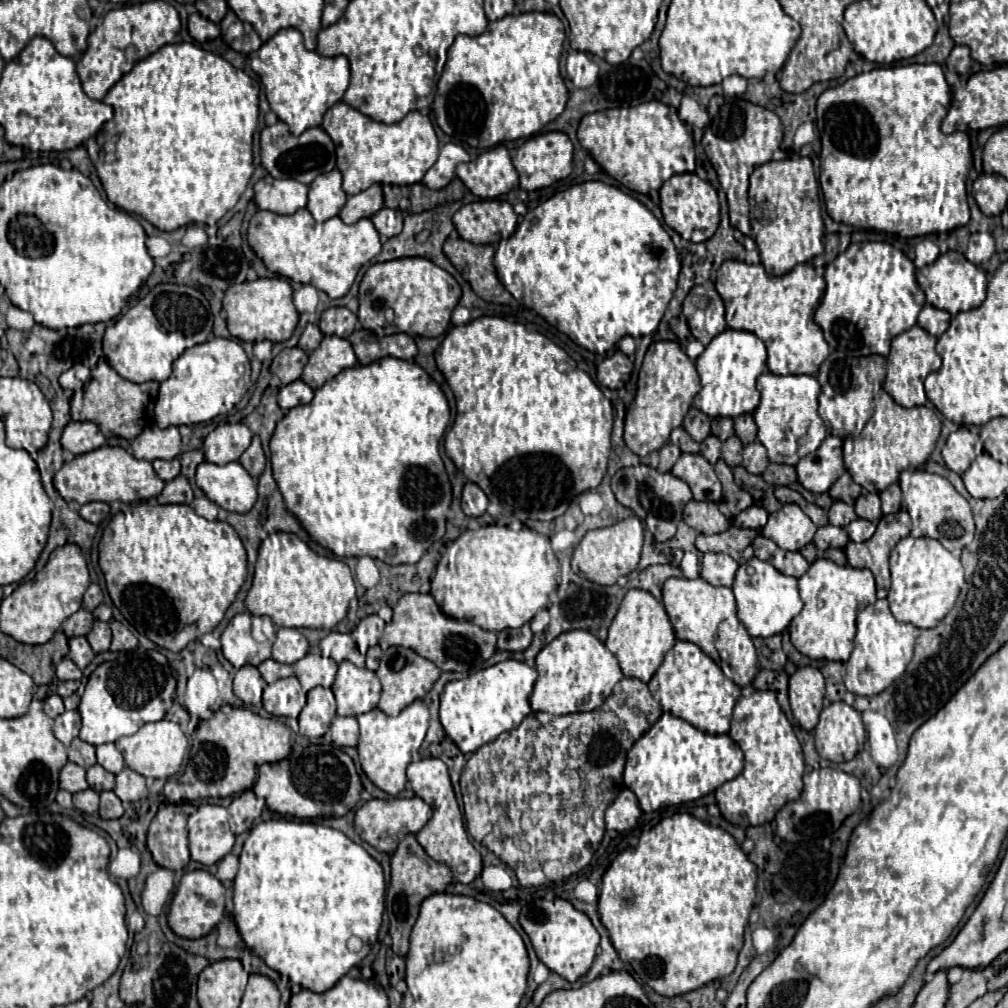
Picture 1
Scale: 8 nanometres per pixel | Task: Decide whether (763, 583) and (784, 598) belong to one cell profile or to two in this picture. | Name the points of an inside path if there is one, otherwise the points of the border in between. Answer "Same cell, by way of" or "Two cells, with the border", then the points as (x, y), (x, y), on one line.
Same cell, by way of (773, 593)

